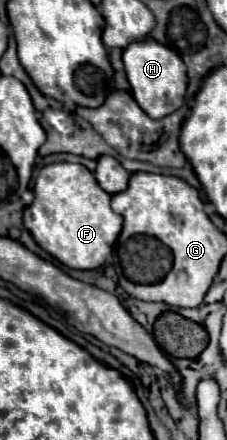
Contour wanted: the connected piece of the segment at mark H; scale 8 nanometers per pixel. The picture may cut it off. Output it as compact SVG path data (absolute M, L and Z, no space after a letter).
M149 38L145 42L133 42L131 46L127 46L123 52L123 62L131 92L139 106L143 106L147 114L151 114L151 118L163 118L183 104L187 90L187 72L183 60L179 58L179 54L175 54L175 50Z

